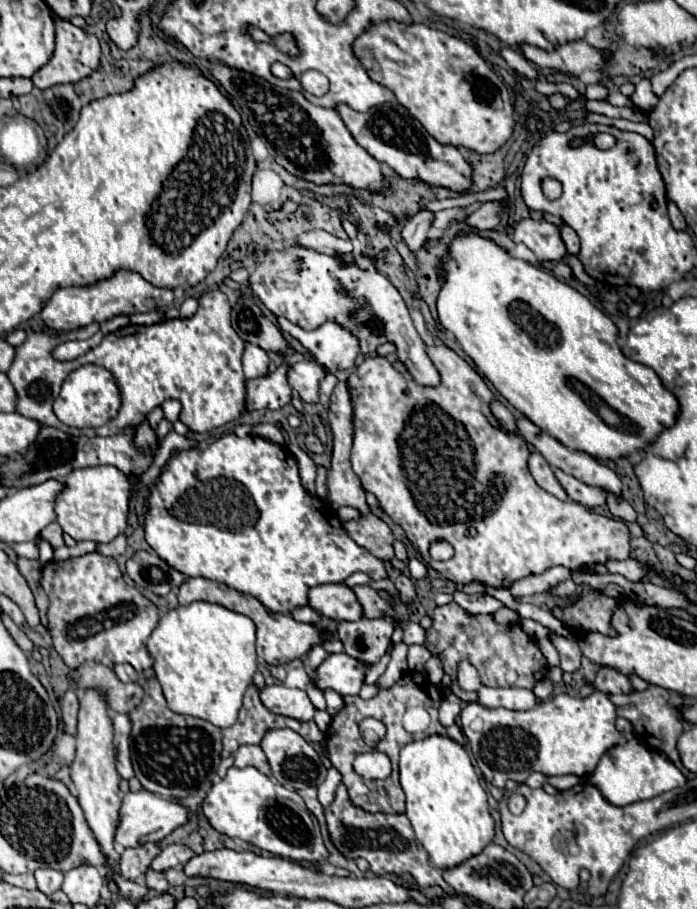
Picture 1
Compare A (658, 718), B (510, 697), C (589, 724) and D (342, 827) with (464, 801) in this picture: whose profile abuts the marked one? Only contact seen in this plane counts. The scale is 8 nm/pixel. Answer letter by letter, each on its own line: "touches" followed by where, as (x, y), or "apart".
A: apart
B: apart
C: touches (476, 769)
D: touches (420, 842)

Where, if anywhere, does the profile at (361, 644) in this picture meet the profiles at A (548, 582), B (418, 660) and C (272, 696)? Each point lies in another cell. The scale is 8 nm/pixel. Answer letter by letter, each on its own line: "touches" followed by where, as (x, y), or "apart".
A: apart
B: apart
C: apart

